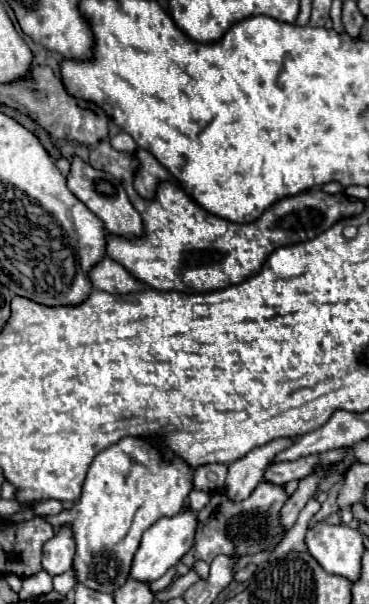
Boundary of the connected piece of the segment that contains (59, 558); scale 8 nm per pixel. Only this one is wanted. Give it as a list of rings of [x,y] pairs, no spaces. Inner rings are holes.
[[[61,526],[53,540],[43,546],[43,568],[55,576],[71,570],[71,560],[75,556],[73,544],[73,530],[69,526]]]

